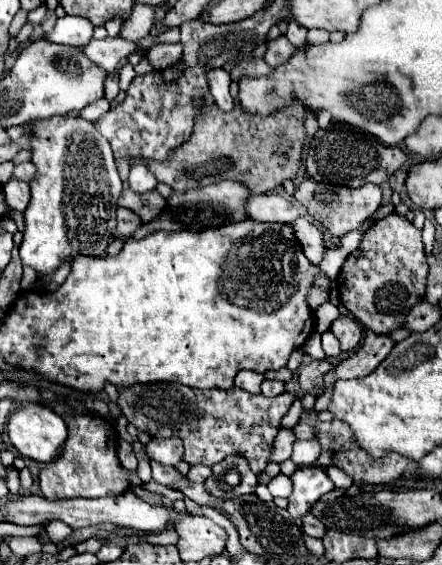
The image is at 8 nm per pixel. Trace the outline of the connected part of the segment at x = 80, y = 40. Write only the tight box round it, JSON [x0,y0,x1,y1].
[46,17,94,47]

